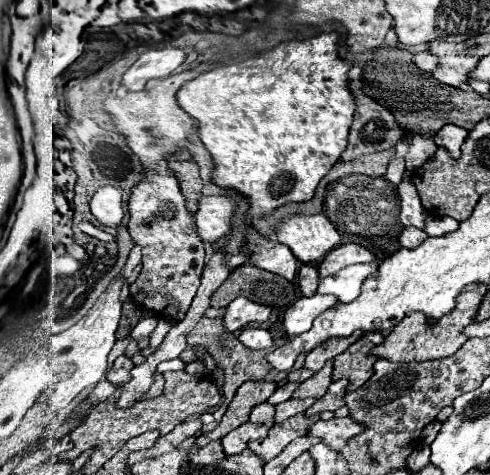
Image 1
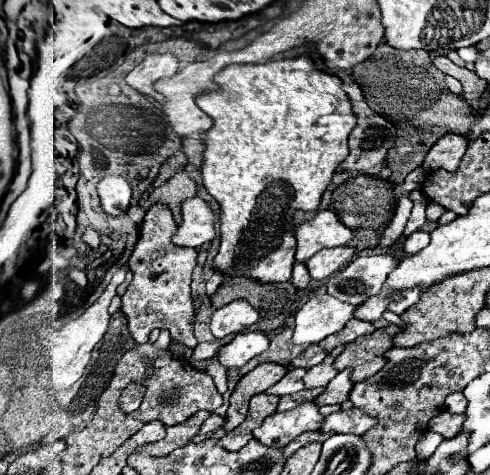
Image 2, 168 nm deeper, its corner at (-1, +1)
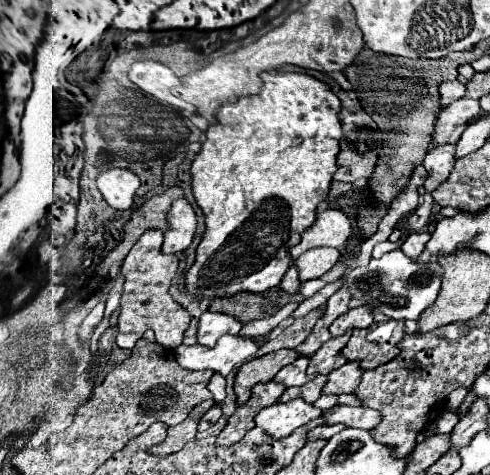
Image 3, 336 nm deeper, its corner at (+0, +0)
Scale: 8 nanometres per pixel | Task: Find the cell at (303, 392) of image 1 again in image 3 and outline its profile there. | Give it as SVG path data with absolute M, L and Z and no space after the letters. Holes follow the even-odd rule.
M347 331L347 333L341 335L341 337L329 339L329 341L311 357L309 367L307 367L307 375L309 375L309 377L329 375L333 369L345 365L347 359L341 355L341 349L347 345L349 337L351 337L351 331Z

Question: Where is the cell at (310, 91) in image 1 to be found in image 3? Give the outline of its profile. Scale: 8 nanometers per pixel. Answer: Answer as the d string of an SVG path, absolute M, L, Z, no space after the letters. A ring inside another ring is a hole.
M265 71L261 73L263 87L257 95L247 95L237 99L235 103L223 103L221 109L217 111L215 119L217 125L207 129L207 141L201 145L201 151L197 153L193 165L191 165L191 187L193 195L197 199L197 205L205 213L205 225L207 231L201 239L201 245L197 247L197 259L193 267L187 271L187 291L195 297L209 297L215 299L219 295L235 295L239 291L251 291L251 293L263 293L275 285L281 283L285 271L289 269L289 263L293 259L289 257L289 249L299 243L301 233L313 225L315 221L315 211L317 205L327 197L329 185L333 179L333 173L337 171L337 153L339 153L339 137L343 135L343 127L339 121L339 111L341 111L341 101L339 97L331 91L331 87L307 73L283 73L283 71Z

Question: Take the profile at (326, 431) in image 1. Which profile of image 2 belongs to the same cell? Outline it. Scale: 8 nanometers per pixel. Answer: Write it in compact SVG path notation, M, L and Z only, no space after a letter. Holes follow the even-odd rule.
M350 408L350 410L338 410L330 416L326 416L322 432L326 434L358 434L362 436L366 430L370 430L376 424L376 418L368 416L360 408Z

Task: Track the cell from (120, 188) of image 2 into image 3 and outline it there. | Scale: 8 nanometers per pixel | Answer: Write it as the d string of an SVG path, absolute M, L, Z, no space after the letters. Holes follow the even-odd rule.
M109 169L97 177L97 187L109 207L125 211L133 205L139 177L129 169Z

